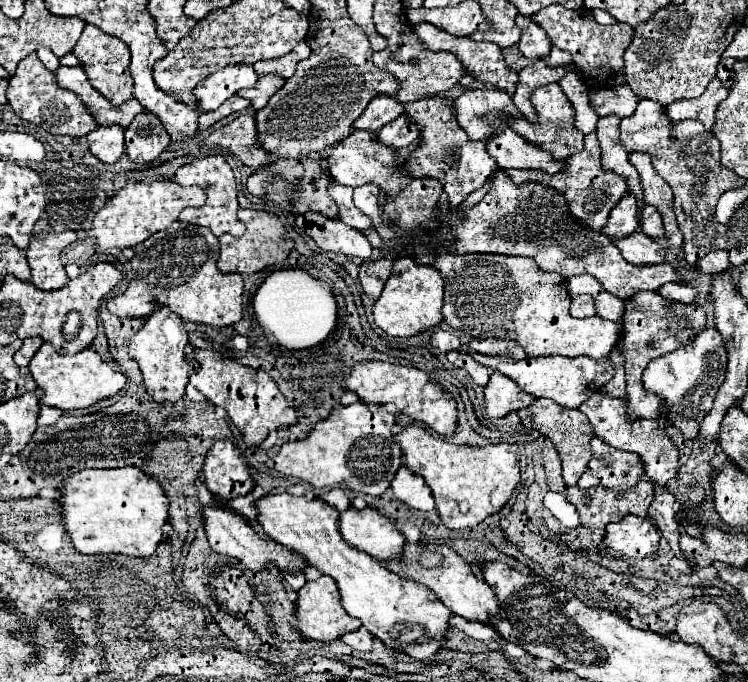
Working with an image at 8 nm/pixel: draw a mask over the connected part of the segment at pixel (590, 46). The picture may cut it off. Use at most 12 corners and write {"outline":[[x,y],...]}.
{"outline":[[546,6],[532,20],[592,76],[622,72],[632,26],[588,8]]}

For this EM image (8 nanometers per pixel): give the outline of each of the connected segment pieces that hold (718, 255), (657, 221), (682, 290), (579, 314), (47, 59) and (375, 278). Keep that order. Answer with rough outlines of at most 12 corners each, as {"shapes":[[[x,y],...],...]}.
{"shapes":[[[714,250],[698,262],[702,274],[722,274],[732,268],[728,252]],[[654,206],[644,208],[640,230],[650,238],[664,236],[662,218]],[[664,284],[660,296],[692,304],[696,290],[688,284]],[[590,294],[572,298],[570,314],[575,318],[596,315]],[[38,50],[40,62],[48,70],[60,66],[58,58],[50,50]],[[394,258],[364,262],[360,278],[364,292],[376,302],[392,270]]]}

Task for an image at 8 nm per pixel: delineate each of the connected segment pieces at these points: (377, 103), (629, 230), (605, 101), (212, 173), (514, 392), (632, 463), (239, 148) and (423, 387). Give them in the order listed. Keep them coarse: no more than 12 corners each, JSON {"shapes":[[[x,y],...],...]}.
{"shapes":[[[376,96],[354,122],[356,130],[378,132],[396,120],[404,106]],[[626,194],[608,216],[602,234],[624,238],[638,228],[638,204]],[[628,84],[592,90],[598,116],[632,116],[640,98]],[[222,156],[184,164],[174,180],[208,194],[180,220],[242,236],[236,180]],[[496,370],[484,388],[486,412],[502,418],[534,402]],[[592,438],[592,460],[580,488],[636,486],[644,464]],[[254,112],[222,128],[230,148],[254,172],[276,160],[262,150]],[[390,362],[356,364],[346,390],[394,404],[444,438],[456,400],[426,372]]]}

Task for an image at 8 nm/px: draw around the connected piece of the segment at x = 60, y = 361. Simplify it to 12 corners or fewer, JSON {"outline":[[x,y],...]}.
{"outline":[[42,344],[30,372],[40,406],[78,410],[126,384],[94,350]]}

